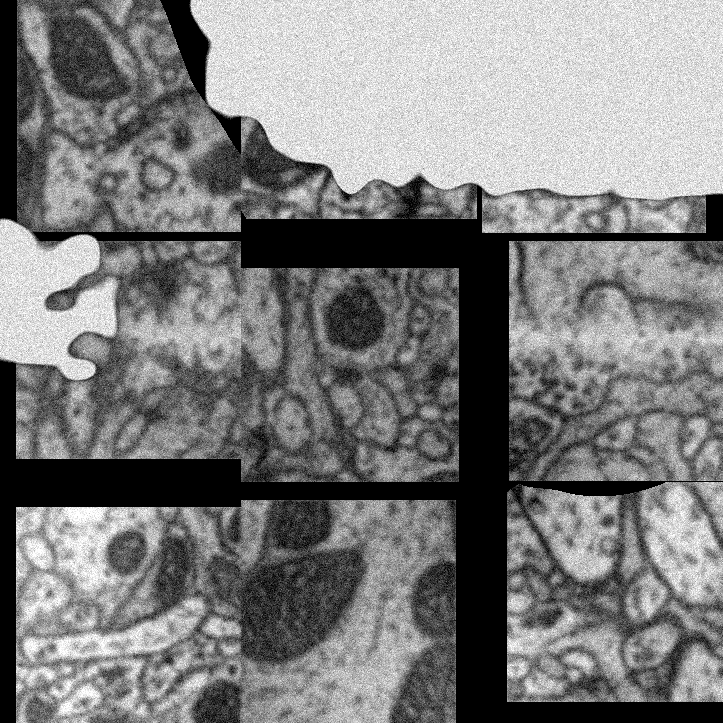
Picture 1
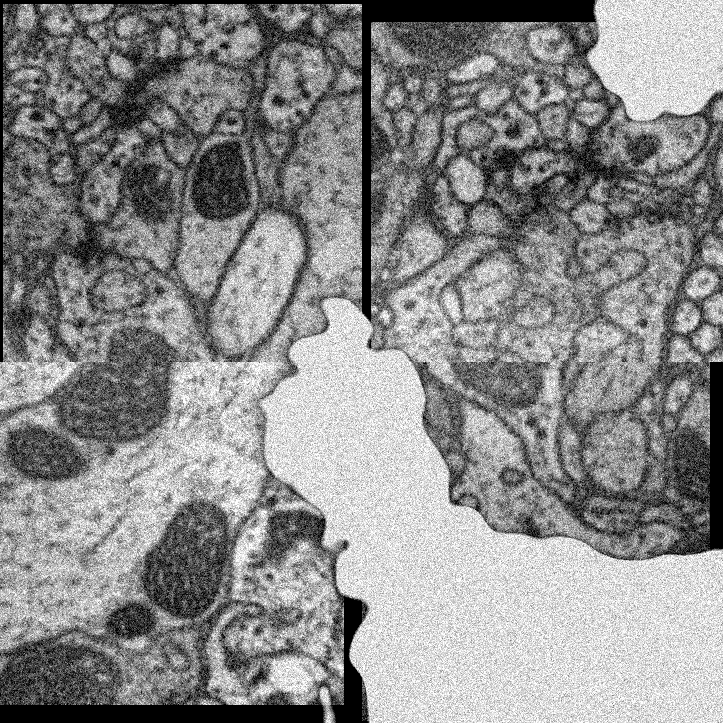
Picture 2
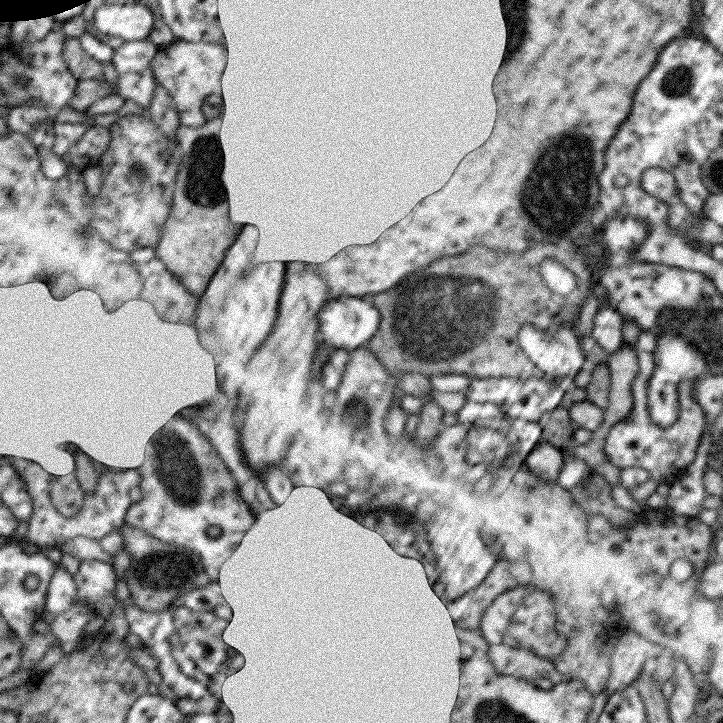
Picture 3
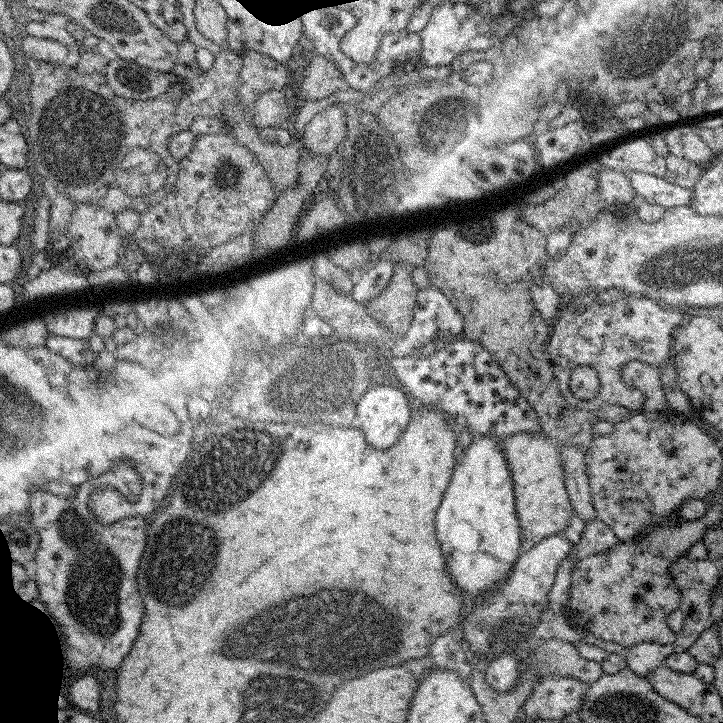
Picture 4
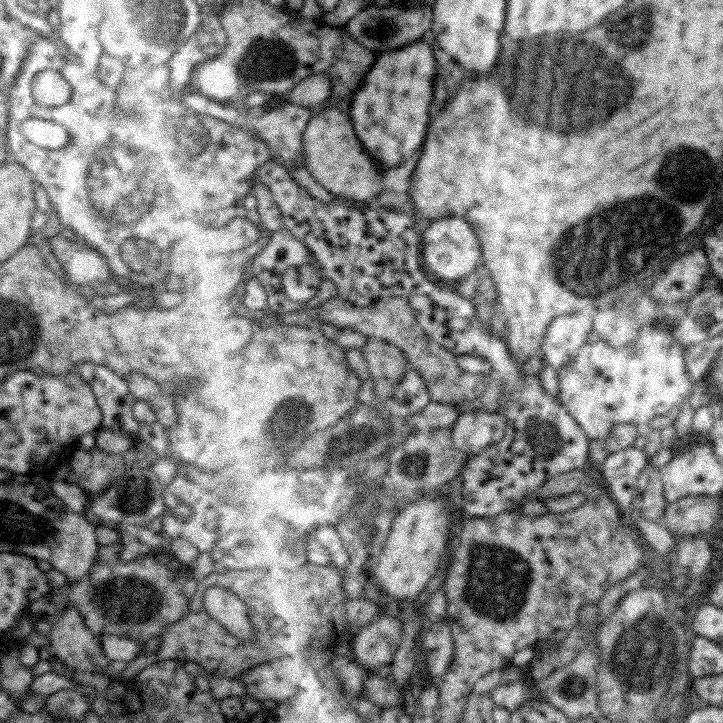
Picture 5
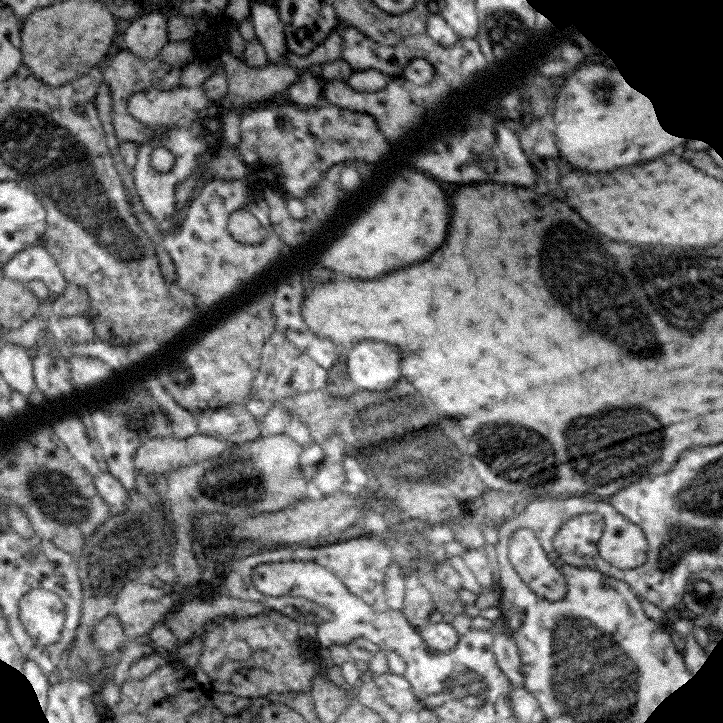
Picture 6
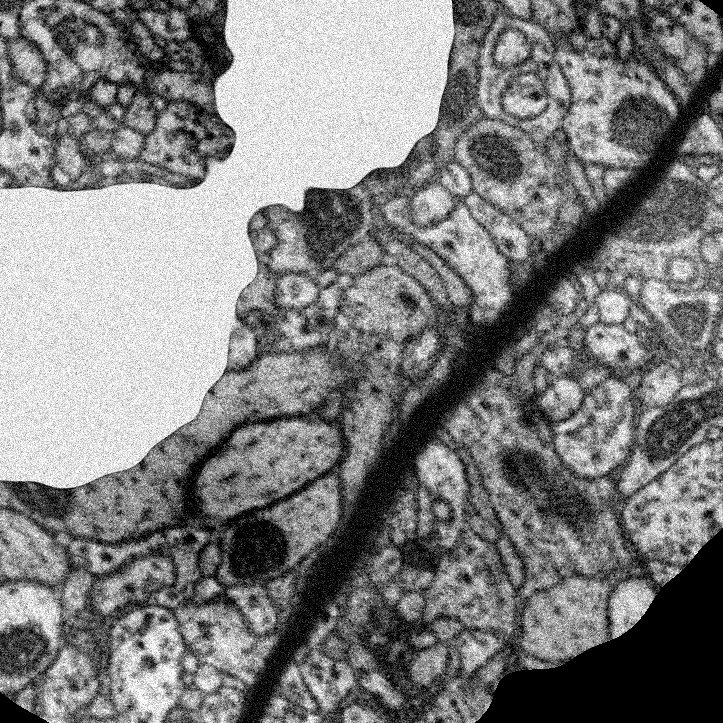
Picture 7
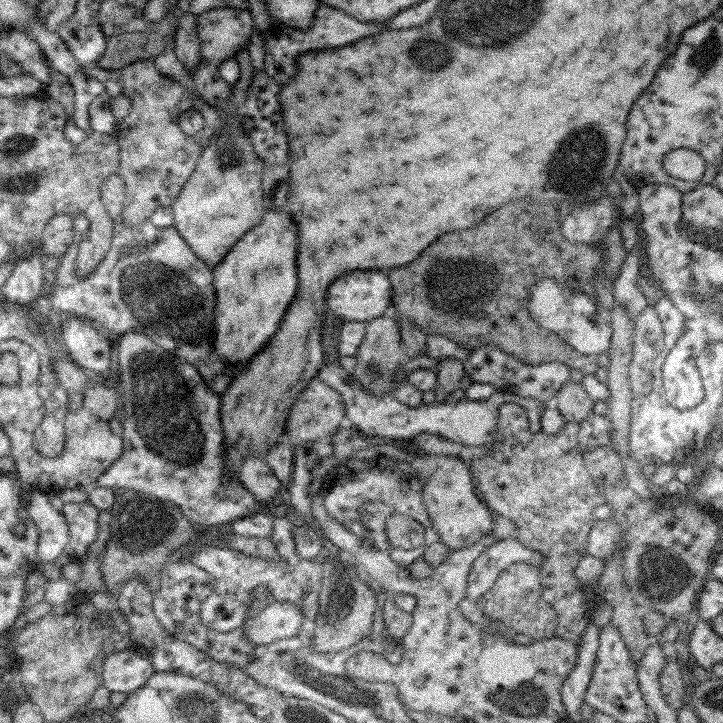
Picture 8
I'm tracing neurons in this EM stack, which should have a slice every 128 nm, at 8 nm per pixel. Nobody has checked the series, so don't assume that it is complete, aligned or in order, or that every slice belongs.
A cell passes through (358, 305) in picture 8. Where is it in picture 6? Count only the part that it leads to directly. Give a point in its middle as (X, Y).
(376, 365)

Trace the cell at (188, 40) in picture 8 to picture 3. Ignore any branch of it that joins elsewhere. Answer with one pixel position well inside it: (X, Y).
(163, 112)

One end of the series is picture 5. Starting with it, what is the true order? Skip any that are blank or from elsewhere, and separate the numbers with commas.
5, 1, 4, 6, 7, 2, 3, 8

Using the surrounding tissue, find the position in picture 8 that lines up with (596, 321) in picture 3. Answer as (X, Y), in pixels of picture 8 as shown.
(614, 298)

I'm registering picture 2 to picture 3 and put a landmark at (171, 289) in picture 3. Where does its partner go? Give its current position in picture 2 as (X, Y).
(174, 299)

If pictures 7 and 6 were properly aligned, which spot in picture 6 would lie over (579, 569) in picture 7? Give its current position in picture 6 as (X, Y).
(41, 89)

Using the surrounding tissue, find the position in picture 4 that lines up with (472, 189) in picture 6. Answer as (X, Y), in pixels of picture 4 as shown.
(466, 596)

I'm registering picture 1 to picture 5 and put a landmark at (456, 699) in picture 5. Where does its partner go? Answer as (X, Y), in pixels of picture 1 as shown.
(389, 432)

